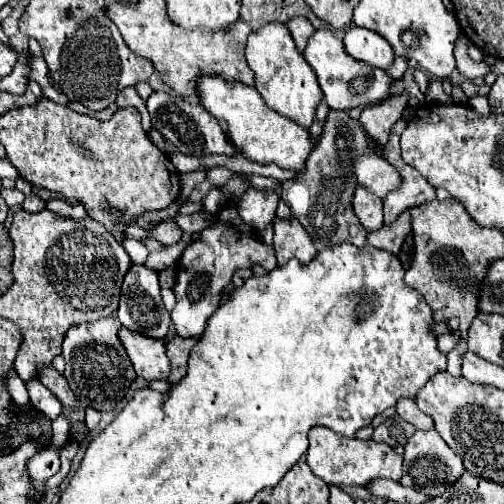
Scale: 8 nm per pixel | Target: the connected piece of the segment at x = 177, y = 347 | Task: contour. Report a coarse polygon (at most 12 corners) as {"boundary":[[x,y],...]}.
{"boundary":[[174,336],[166,342],[170,384],[186,374],[198,338]]}

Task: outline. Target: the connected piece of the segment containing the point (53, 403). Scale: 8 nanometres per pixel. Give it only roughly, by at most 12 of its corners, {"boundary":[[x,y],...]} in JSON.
{"boundary":[[40,380],[28,382],[34,408],[50,420],[64,406]]}

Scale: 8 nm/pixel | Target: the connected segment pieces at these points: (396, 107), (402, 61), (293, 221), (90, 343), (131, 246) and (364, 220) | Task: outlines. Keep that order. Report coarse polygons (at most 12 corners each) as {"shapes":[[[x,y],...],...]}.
{"shapes":[[[408,94],[364,108],[358,122],[378,146],[402,118]],[[396,58],[386,72],[394,80],[406,72],[406,58]],[[274,218],[278,266],[290,258],[308,264],[316,256],[298,218]],[[114,316],[66,332],[64,378],[112,412],[136,378]],[[128,238],[122,246],[132,263],[144,264],[148,250],[140,240]],[[356,188],[352,208],[366,232],[382,222],[382,200]]]}

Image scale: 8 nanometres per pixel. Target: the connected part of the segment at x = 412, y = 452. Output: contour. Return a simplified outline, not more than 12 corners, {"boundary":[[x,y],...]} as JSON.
{"boundary":[[416,430],[402,486],[438,496],[464,472],[440,434]]}

